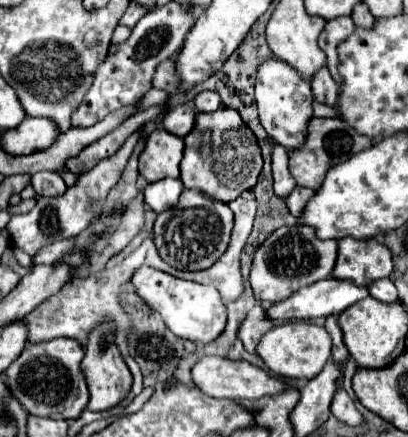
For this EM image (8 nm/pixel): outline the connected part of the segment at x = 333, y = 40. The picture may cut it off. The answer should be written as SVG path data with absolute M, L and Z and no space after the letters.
M343 16L343 18L335 18L335 20L327 22L323 34L319 36L319 46L321 46L321 50L327 56L327 68L333 74L333 80L339 82L339 84L341 84L341 76L337 74L337 58L339 58L337 46L345 38L349 38L349 34L353 34L353 30L355 30L353 20L347 18L347 16Z

